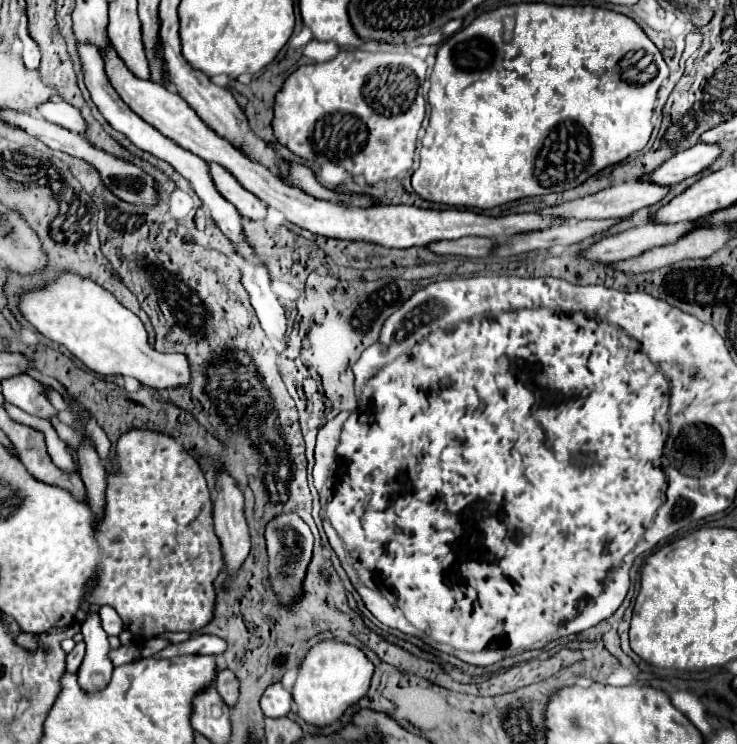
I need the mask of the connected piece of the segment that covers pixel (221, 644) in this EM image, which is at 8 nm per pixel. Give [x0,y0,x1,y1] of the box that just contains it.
[152,634,226,658]

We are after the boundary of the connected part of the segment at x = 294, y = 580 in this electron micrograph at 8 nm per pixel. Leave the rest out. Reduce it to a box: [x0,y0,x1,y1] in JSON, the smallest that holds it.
[264,512,314,608]

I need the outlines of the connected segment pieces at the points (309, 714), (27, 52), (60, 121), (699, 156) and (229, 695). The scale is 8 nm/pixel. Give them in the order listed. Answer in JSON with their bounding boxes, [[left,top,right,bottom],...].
[[292,640,374,728],[18,16,40,68],[40,102,88,134],[638,142,720,186],[216,668,240,708]]

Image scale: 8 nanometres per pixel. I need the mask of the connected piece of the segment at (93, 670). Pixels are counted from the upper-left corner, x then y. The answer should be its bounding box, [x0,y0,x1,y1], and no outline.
[78,614,112,692]

